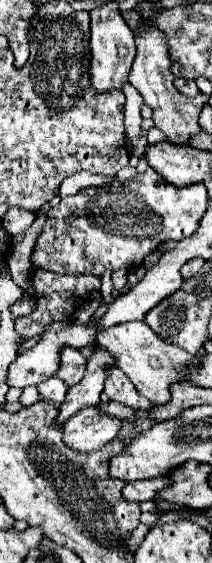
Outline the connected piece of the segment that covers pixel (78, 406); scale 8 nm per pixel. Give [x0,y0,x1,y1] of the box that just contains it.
[55,348,113,426]

